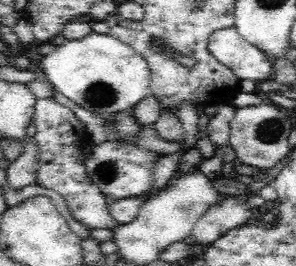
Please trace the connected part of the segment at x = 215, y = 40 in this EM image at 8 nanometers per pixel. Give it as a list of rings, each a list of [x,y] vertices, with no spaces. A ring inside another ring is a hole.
[[[235,26],[215,31],[209,37],[208,50],[241,80],[266,80],[272,73],[272,59],[242,38]]]

